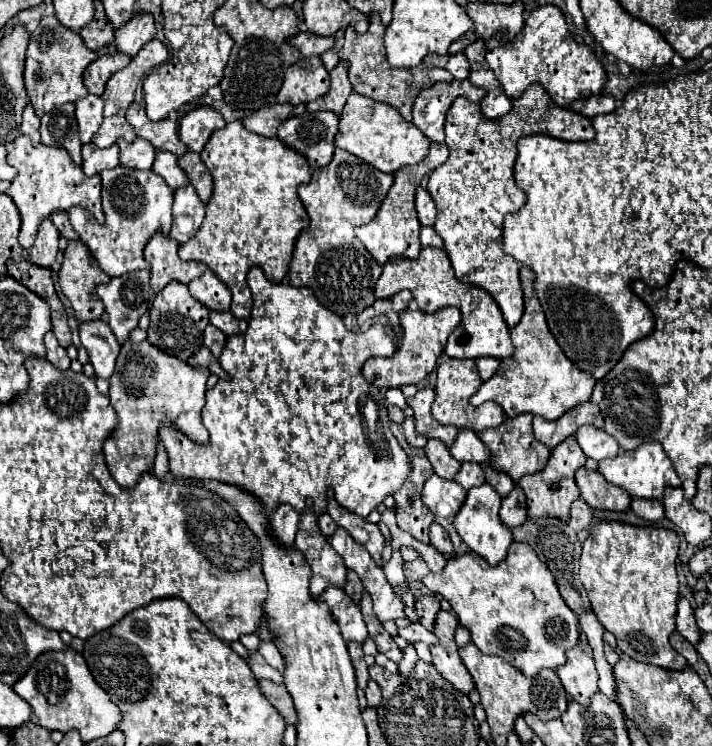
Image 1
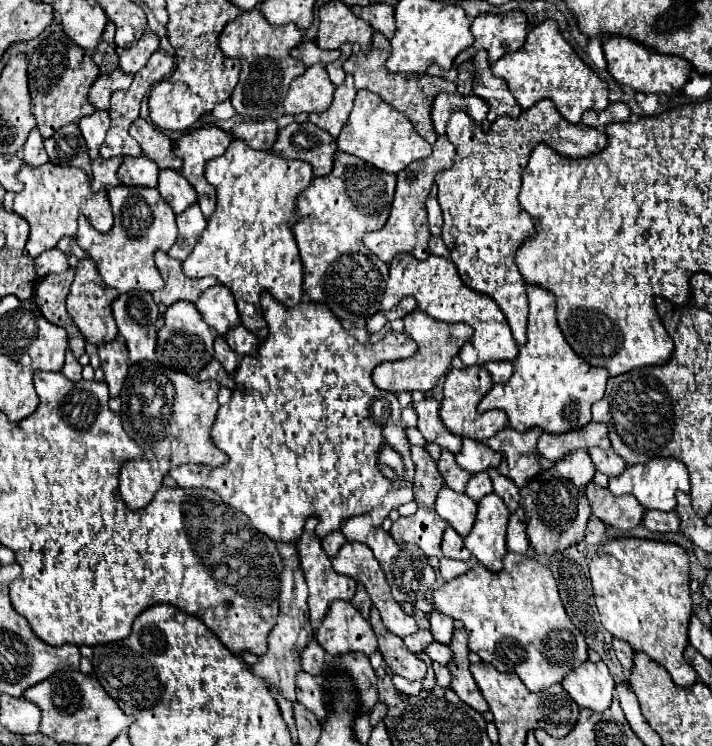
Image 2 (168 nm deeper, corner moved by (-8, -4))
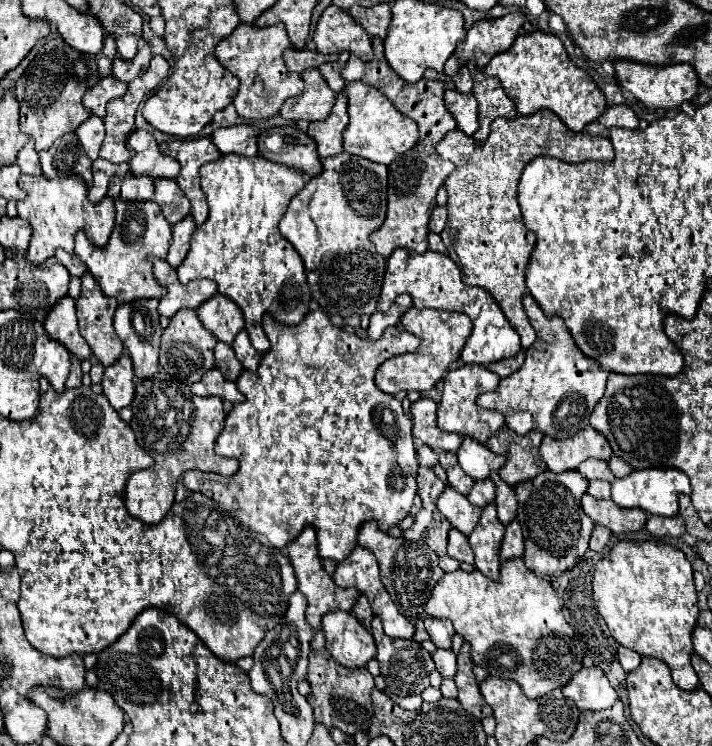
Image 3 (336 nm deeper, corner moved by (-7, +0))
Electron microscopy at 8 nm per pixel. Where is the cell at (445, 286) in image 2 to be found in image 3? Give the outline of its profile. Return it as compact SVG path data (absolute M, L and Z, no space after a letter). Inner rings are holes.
M397 248L389 260L387 260L387 270L385 270L385 280L379 296L379 312L387 312L389 306L395 302L399 294L409 294L413 298L415 308L433 308L433 310L449 310L449 312L461 312L467 314L473 322L473 330L469 340L465 342L465 348L461 352L461 360L465 364L491 364L509 356L515 356L521 350L519 344L519 334L517 330L509 324L505 318L503 310L495 302L495 298L479 288L479 286L467 286L461 280L457 264L439 252L427 250L425 254L409 252Z

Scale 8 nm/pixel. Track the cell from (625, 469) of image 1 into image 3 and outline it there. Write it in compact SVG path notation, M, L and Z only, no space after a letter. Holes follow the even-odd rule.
M647 468L647 470L635 470L625 478L619 478L613 482L611 498L619 508L641 508L649 514L657 516L677 516L679 512L679 494L691 494L689 478L675 468Z

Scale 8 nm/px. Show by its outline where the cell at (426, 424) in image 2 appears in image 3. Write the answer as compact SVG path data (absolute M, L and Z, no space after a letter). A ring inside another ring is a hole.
M421 398L411 404L411 416L415 418L413 438L421 440L433 450L443 452L457 452L463 438L459 434L449 434L437 428L437 404L431 398Z

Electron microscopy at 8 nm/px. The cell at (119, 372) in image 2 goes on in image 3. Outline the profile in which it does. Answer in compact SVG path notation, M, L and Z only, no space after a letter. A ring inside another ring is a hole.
M127 354L117 360L117 364L109 366L103 376L103 394L111 402L115 410L129 406L135 398L135 374L133 364Z

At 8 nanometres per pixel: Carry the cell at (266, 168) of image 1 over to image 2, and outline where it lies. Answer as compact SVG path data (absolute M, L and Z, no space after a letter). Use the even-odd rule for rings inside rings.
M240 138L232 140L222 156L206 162L206 180L216 188L218 202L202 238L194 246L192 254L182 262L182 270L188 278L216 276L220 284L228 286L236 298L242 326L258 338L266 336L264 320L260 320L260 290L268 290L284 306L294 306L302 300L302 264L292 226L298 220L296 198L312 182L312 178L314 174L310 164L282 158L270 150L254 150Z

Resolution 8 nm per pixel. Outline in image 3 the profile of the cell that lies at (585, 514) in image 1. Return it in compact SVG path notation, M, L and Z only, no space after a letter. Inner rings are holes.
M595 526L593 536L591 536L591 542L589 542L589 548L593 552L603 552L605 546L609 544L609 540L611 540L611 532L605 530L603 526Z

